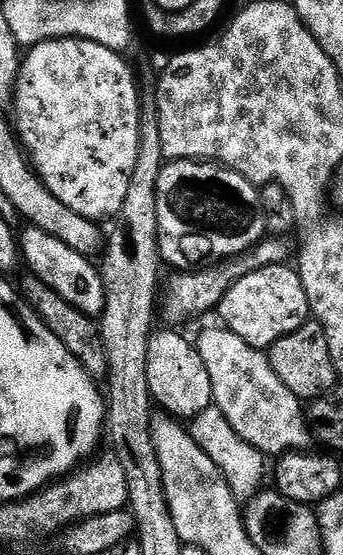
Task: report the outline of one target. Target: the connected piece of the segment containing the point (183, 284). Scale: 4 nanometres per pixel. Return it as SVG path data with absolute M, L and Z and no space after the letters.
M262 239L253 245L248 252L243 252L239 256L230 256L220 262L210 263L200 270L181 270L169 281L164 281L159 292L159 320L165 326L181 326L188 320L193 320L196 316L205 316L209 311L216 309L220 305L221 299L225 297L225 292L239 282L239 278L247 278L260 268L270 268L276 264L285 264L290 259L291 248L288 248L281 240Z

